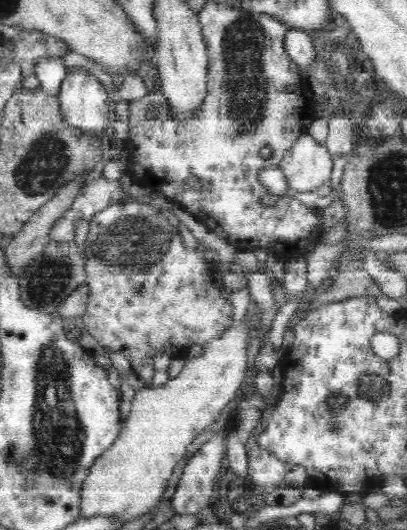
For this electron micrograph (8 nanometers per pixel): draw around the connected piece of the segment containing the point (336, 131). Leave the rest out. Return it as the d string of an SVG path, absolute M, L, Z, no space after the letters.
M343 111L334 114L329 120L329 133L325 144L331 151L332 160L340 155L348 155L352 152L354 141L353 118Z

